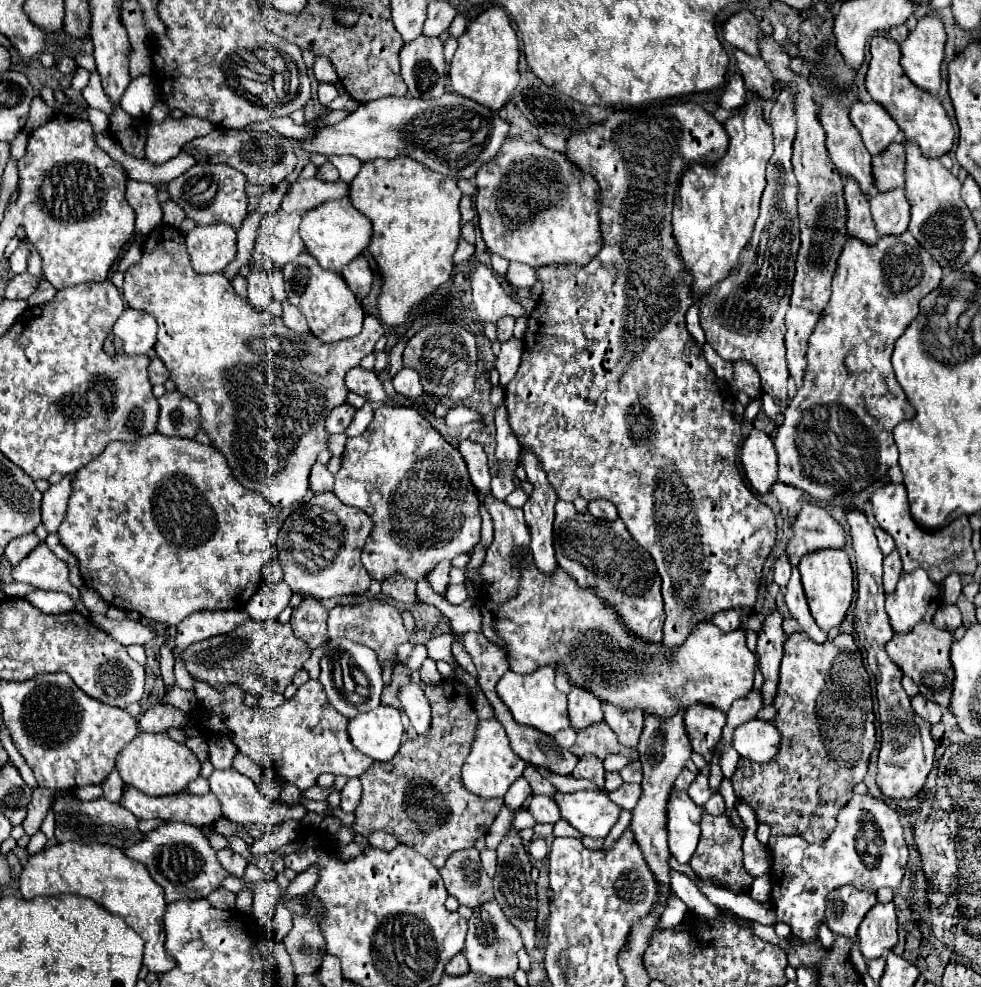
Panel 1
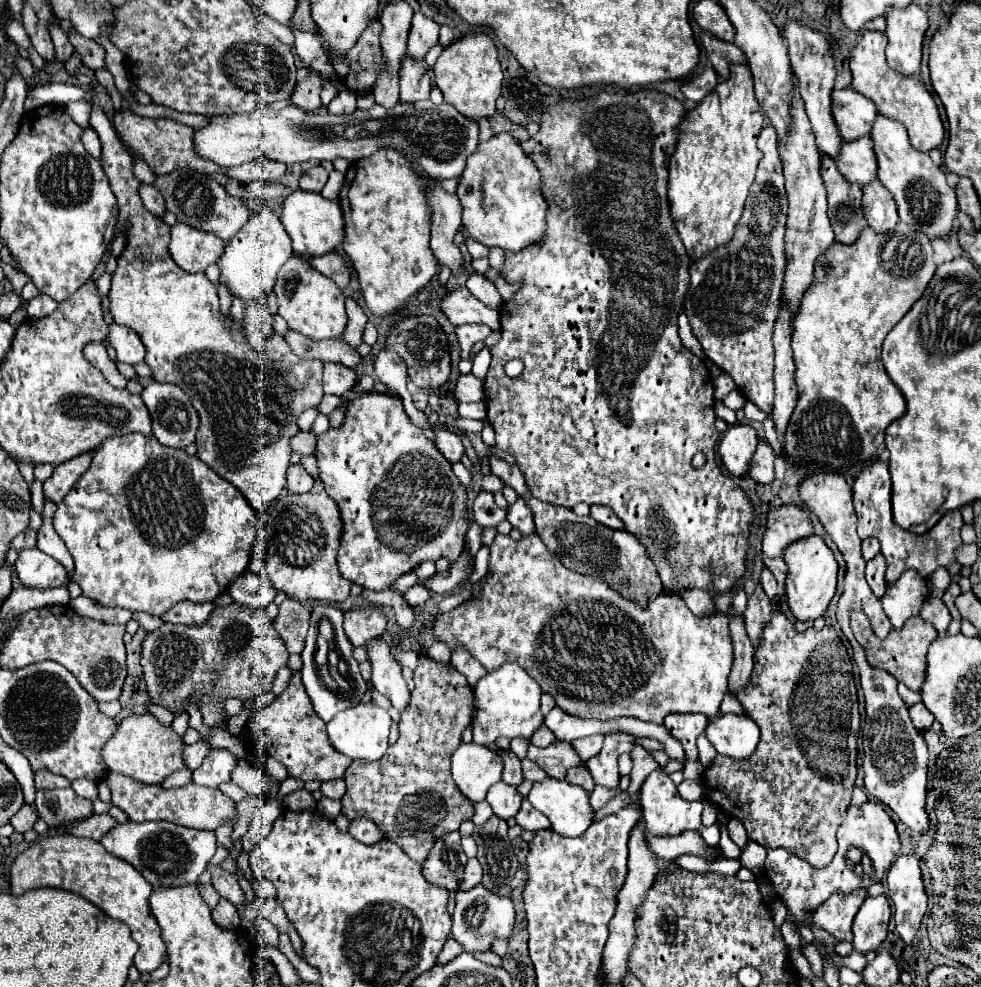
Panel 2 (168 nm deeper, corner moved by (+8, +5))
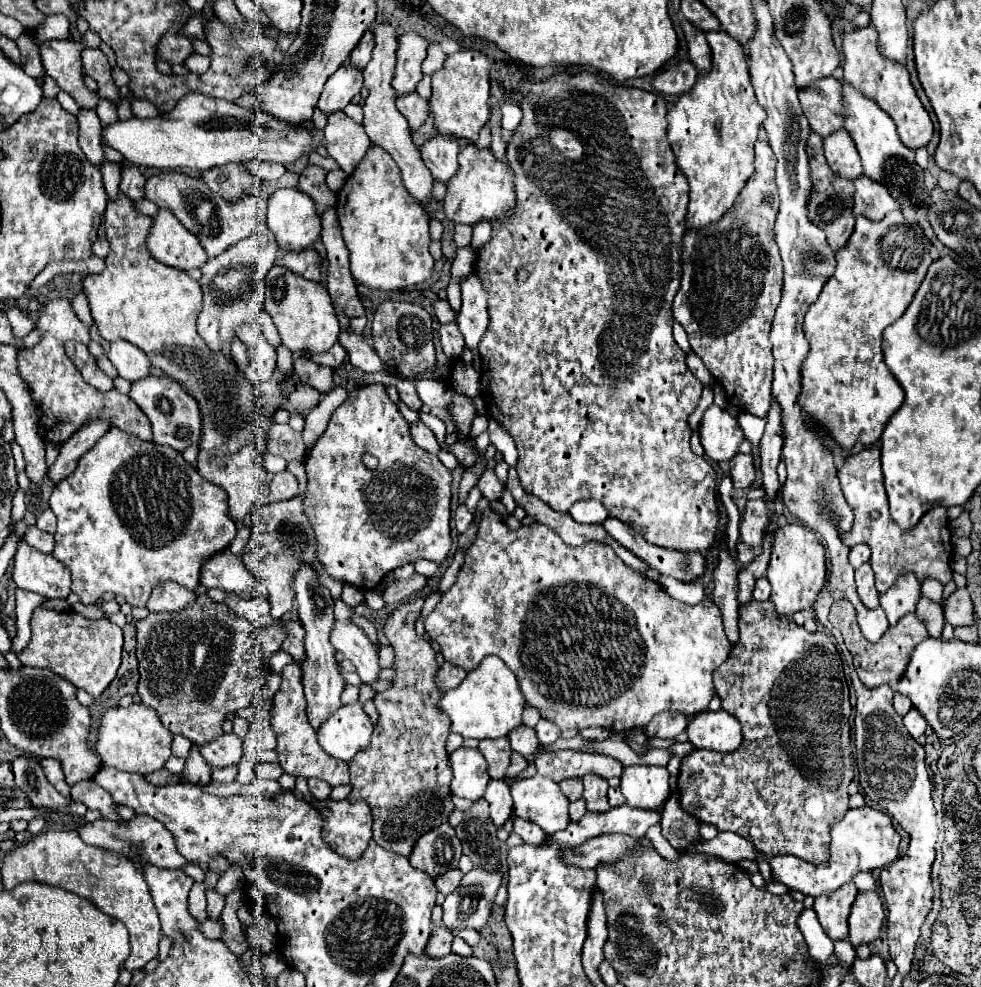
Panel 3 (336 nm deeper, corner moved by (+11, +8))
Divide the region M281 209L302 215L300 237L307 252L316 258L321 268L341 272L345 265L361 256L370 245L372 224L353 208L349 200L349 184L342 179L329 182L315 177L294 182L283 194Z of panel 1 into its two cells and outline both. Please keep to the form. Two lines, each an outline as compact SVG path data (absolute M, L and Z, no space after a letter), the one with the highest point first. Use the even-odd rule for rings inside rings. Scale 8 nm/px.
M319 178L294 182L286 189L281 200L284 212L303 213L332 200L349 197L349 184L342 179L323 181Z
M349 197L332 200L303 213L300 223L300 237L305 249L316 258L321 268L341 272L345 265L368 249L373 227L370 220L353 208Z

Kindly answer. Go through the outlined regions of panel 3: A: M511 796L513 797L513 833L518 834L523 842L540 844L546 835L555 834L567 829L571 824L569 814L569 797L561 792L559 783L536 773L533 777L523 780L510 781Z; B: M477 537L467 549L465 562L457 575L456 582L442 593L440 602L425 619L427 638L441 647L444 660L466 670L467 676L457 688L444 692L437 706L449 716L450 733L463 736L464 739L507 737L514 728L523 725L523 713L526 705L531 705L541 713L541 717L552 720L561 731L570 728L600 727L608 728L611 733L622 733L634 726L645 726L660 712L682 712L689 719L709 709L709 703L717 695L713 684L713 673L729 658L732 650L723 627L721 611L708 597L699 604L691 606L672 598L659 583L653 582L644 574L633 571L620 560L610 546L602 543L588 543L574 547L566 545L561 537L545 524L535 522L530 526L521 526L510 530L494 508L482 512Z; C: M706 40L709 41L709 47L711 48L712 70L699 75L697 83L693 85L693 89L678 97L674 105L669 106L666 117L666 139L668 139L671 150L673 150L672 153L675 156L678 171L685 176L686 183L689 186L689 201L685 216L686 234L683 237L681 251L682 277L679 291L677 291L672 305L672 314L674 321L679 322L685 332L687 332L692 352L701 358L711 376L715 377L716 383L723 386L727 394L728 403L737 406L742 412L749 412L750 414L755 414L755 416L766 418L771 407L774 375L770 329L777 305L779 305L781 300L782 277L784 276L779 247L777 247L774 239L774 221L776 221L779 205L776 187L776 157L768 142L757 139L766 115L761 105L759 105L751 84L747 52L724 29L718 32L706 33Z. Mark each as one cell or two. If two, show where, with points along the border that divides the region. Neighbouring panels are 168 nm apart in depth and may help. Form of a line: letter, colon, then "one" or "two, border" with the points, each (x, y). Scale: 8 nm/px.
A: two, border (512, 817), (518, 815), (531, 819), (545, 835)
B: two, border (468, 672), (476, 667), (487, 655), (496, 655), (516, 678), (526, 704)
C: two, border (757, 139), (753, 144), (754, 169), (732, 206), (715, 222), (698, 230), (686, 231)

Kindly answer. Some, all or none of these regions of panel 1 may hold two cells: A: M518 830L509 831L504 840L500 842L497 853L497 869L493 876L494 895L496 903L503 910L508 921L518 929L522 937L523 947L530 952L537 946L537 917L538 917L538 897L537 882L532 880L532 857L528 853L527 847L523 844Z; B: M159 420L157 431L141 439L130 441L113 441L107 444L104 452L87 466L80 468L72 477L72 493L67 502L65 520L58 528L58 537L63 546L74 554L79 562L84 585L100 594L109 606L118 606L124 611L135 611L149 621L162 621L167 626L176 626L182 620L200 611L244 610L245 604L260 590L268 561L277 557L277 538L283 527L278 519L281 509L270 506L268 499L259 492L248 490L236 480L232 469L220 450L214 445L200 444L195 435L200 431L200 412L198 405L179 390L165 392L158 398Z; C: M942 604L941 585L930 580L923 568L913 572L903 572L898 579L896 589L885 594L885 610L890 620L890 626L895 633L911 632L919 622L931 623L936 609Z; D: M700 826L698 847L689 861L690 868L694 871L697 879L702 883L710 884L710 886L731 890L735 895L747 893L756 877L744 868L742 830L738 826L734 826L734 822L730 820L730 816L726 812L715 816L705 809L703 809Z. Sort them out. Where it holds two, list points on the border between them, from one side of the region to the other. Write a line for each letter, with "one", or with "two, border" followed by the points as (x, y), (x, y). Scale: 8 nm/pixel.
A: one
B: two, border (157, 431), (166, 435), (194, 439)
C: one
D: one

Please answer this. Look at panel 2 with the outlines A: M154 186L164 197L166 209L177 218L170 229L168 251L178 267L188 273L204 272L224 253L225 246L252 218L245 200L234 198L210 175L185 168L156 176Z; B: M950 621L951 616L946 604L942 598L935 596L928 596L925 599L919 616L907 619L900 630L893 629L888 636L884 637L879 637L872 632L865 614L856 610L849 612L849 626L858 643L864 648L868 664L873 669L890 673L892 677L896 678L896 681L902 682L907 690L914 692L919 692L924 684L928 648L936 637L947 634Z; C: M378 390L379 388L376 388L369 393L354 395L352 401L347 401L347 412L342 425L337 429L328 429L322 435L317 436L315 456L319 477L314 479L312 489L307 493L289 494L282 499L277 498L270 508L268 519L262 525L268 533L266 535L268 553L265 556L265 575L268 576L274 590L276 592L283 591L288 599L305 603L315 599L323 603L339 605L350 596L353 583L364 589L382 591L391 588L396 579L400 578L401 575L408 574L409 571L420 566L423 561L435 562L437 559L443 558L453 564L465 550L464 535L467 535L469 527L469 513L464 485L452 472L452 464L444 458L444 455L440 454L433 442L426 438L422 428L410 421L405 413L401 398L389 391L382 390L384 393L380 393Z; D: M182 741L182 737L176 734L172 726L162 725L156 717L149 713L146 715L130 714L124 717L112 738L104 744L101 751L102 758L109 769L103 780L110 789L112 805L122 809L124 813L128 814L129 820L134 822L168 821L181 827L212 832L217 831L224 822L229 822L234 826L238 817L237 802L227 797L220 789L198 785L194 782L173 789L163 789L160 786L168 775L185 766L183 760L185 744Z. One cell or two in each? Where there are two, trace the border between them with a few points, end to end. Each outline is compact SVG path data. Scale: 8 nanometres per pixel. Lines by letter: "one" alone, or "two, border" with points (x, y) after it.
A: two, border (177, 222), (184, 222), (197, 229), (211, 232), (227, 243)
B: two, border (918, 616), (927, 620), (939, 634)
C: two, border (318, 478), (325, 493), (339, 510), (342, 529), (335, 561), (339, 572), (352, 584)
D: two, border (109, 772), (121, 773), (135, 781), (146, 784), (159, 785)

